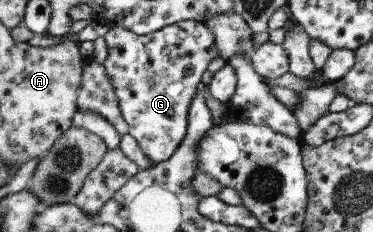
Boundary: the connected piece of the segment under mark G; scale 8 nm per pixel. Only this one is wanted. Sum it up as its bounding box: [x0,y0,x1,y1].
[104,20,218,165]

